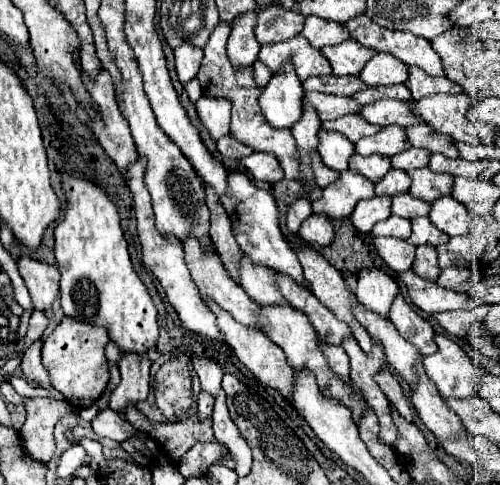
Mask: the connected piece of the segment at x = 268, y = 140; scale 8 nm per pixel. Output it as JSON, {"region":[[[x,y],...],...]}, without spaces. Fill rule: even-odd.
{"region":[[[219,22],[214,29],[214,33],[210,35],[210,41],[204,47],[204,59],[202,59],[202,67],[198,71],[198,81],[204,93],[208,93],[210,97],[226,97],[232,103],[232,123],[230,123],[230,135],[248,145],[254,151],[262,151],[262,153],[272,153],[282,169],[284,175],[288,179],[296,179],[296,143],[294,137],[288,129],[270,129],[270,125],[264,121],[264,117],[260,117],[260,107],[258,107],[258,95],[260,89],[254,87],[254,75],[252,69],[246,69],[244,73],[236,73],[230,65],[228,65],[227,56],[227,40],[231,32],[231,24]]]}

